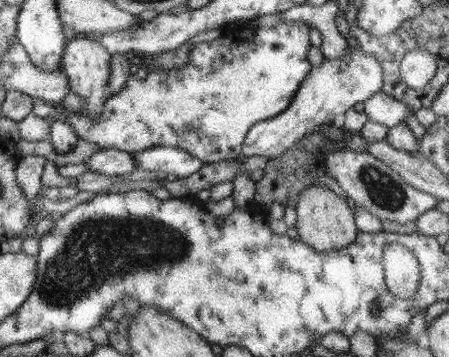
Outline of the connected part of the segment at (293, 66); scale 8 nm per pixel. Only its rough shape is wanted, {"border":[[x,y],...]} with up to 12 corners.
{"border":[[244,26],[132,74],[100,118],[34,99],[78,138],[242,155],[312,68],[310,26]]}

